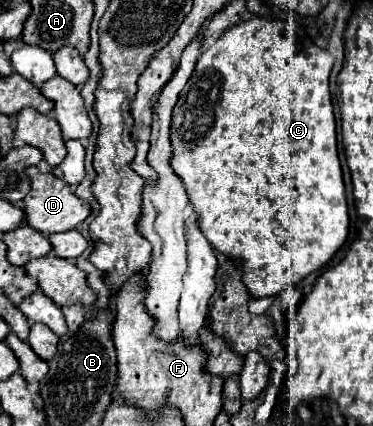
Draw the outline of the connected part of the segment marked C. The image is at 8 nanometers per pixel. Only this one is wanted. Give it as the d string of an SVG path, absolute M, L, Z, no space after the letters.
M254 16L252 20L228 28L210 48L202 50L196 68L174 106L172 126L170 126L172 170L184 182L188 200L192 202L192 208L196 212L196 222L200 232L206 236L206 240L212 244L216 252L238 262L238 268L242 270L242 282L252 298L280 296L288 286L296 286L310 272L316 272L322 266L326 266L328 260L336 254L336 250L344 244L348 236L348 206L346 206L340 160L336 152L336 124L334 124L330 90L328 90L328 76L332 64L334 58L324 48L312 44L312 38L306 34L302 24L290 22L286 18L266 20Z

